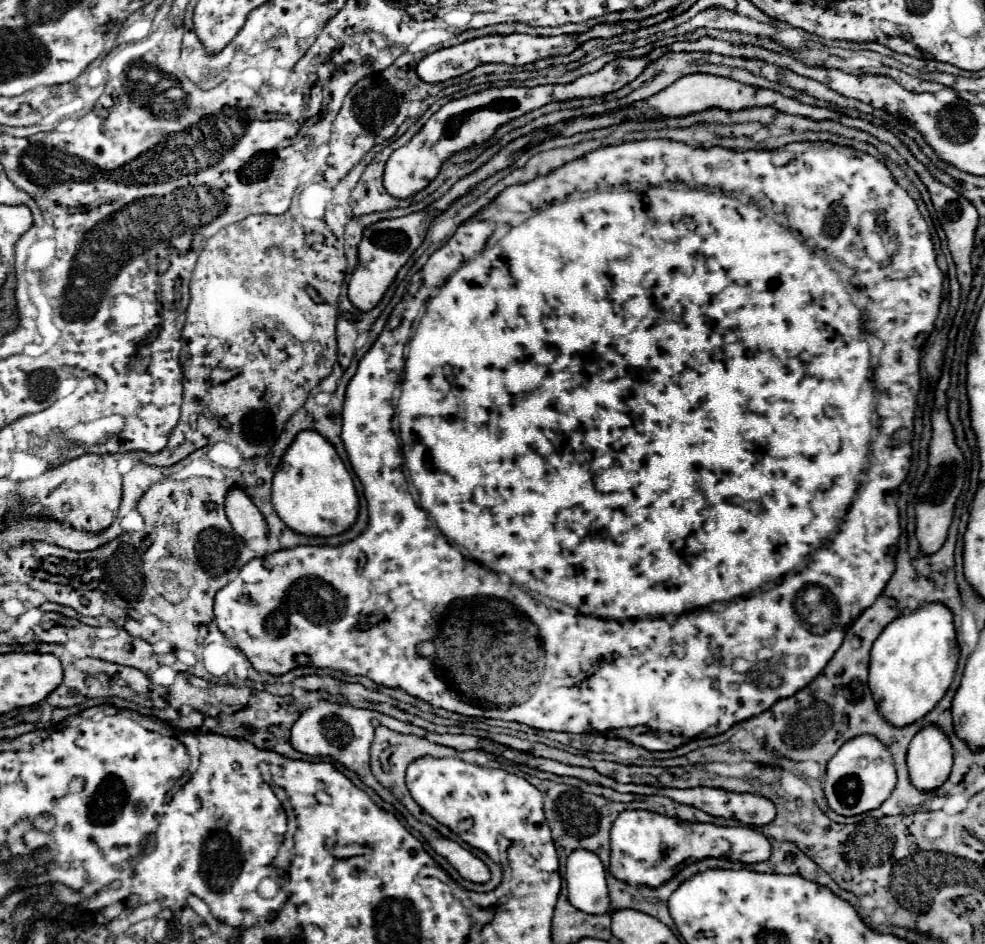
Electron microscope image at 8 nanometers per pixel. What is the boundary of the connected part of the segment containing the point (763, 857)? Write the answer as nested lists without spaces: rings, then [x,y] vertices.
[[[652,811],[620,813],[612,823],[610,849],[610,873],[622,883],[650,889],[658,889],[692,861],[722,857],[738,863],[762,863],[770,859],[770,841],[754,829],[686,823]]]

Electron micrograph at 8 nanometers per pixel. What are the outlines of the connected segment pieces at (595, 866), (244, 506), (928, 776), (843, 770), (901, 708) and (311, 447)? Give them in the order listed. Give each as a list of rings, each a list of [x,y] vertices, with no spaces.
[[[584,849],[572,853],[566,863],[566,883],[570,903],[584,913],[606,913],[610,901],[600,891],[608,891],[606,875],[596,853]]]
[[[234,489],[228,495],[226,517],[232,523],[234,533],[246,543],[256,537],[262,537],[262,539],[268,537],[268,525],[266,525],[264,515],[242,489]]]
[[[930,725],[922,729],[908,747],[908,775],[910,783],[918,791],[932,791],[944,785],[952,769],[952,747],[950,741]]]
[[[856,737],[840,747],[840,751],[828,761],[824,775],[824,795],[828,807],[844,817],[862,815],[866,811],[878,809],[892,793],[896,785],[894,761],[888,749],[876,737]]]
[[[932,603],[894,619],[874,641],[870,653],[868,687],[880,715],[892,727],[906,727],[926,717],[952,683],[958,653],[952,613],[944,605]]]
[[[316,431],[298,433],[296,441],[284,453],[272,481],[272,505],[294,533],[310,537],[346,533],[356,523],[360,509],[348,469],[334,447]]]

